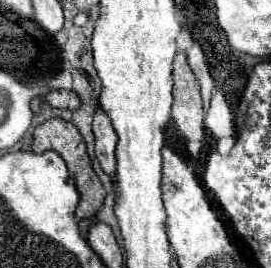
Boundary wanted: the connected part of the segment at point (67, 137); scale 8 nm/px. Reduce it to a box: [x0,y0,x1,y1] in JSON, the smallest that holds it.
[32,120,106,218]

